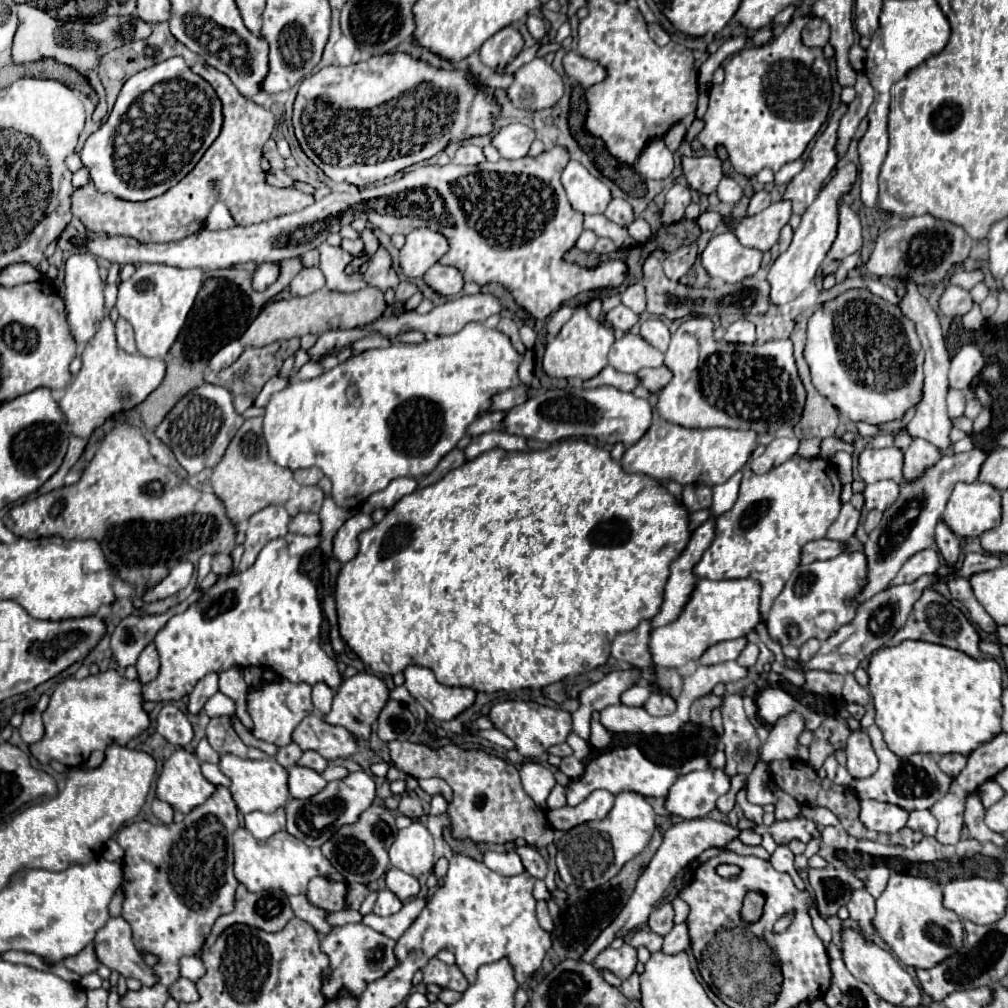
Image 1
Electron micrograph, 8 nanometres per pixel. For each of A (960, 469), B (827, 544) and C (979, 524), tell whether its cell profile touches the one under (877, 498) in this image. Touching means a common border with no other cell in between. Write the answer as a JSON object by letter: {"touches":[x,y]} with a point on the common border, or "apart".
{"A":{"touches":[895,499]},"B":"apart","C":"apart"}

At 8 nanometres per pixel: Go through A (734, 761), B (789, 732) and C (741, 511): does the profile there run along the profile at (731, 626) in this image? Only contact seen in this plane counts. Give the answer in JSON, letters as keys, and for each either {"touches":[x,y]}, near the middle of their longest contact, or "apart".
{"A":"apart","B":"apart","C":{"touches":[740,578]}}

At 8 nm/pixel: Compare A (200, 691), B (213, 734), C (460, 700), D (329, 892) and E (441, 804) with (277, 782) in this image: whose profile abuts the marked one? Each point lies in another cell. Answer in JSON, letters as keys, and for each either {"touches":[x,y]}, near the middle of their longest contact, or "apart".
{"A":"apart","B":{"touches":[241,756]},"C":"apart","D":"apart","E":"apart"}

